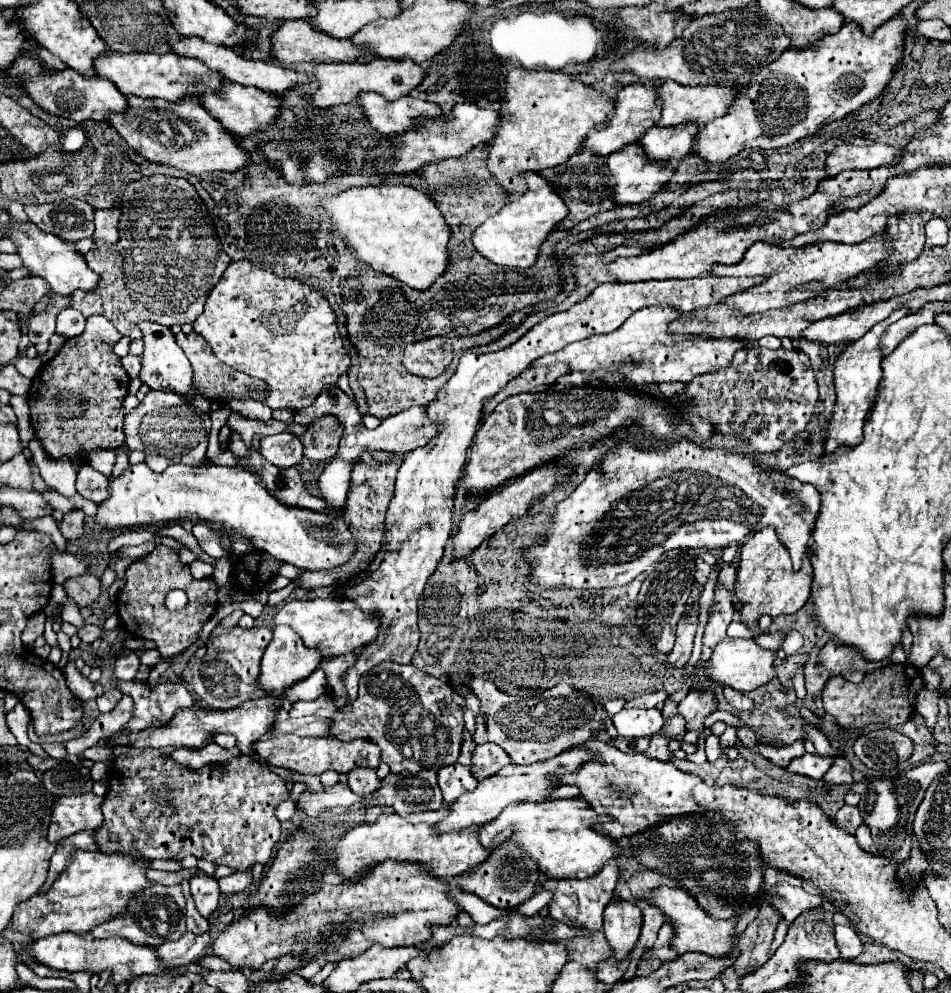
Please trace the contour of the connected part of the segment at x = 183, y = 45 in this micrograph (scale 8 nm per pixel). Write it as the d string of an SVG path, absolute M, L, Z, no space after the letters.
M184 36L180 38L176 44L172 44L172 52L180 54L180 56L186 56L186 58L196 58L196 60L202 60L202 64L206 64L210 70L218 70L226 80L230 82L238 82L242 86L254 86L254 88L260 88L264 92L270 92L270 94L282 94L284 90L292 88L294 84L302 84L302 82L308 82L308 76L302 74L302 72L294 72L294 70L286 70L286 68L280 68L272 62L262 62L262 60L246 60L242 56L238 56L234 50L226 48L226 46L218 46L218 44L210 44L206 40L200 40L200 38L194 38L194 36Z

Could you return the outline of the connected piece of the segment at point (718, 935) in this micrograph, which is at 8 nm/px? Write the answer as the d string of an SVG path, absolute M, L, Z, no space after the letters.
M662 886L662 888L650 890L648 896L644 896L644 904L660 908L662 914L666 916L666 922L670 922L674 926L674 936L672 936L670 946L678 954L706 952L710 956L726 956L732 950L732 946L734 946L734 942L730 942L730 936L734 932L736 918L730 918L730 920L716 920L716 918L712 918L710 914L706 914L696 904L696 900L688 892L684 892L680 888L666 888L666 886Z

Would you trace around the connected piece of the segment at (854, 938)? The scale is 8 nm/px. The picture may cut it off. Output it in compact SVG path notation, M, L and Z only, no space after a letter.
M836 924L836 936L838 936L836 940L838 940L838 950L842 960L854 960L862 952L862 940L852 926Z

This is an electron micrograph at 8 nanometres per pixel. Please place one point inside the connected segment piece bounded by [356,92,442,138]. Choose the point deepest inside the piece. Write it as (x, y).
(390, 118)

